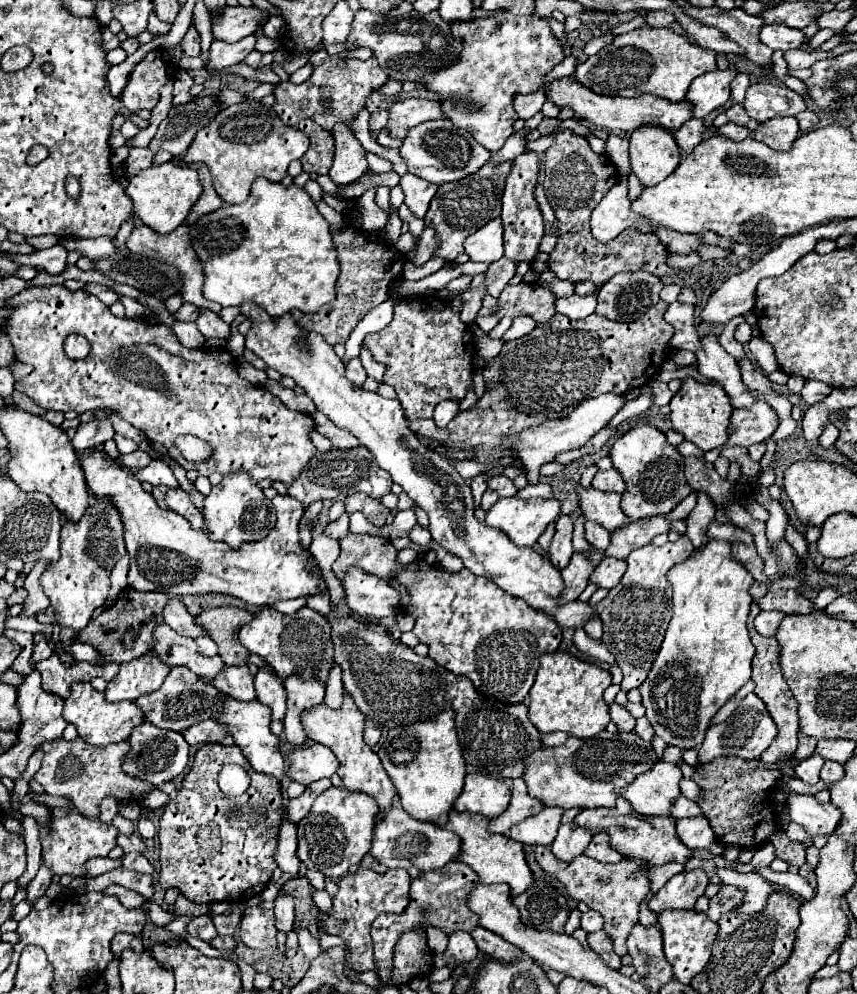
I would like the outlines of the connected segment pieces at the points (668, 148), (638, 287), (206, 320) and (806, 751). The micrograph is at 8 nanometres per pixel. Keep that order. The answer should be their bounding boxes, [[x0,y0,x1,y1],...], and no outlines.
[[629,127,681,187],[595,273,661,321],[195,307,231,339],[793,732,818,768]]

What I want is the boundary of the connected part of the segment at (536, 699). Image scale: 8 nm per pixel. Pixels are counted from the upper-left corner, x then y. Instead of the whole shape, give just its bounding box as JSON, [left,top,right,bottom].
[527,651,611,739]

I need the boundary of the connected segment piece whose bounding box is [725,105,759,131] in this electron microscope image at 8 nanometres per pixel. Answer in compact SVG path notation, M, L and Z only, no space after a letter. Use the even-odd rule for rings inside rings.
M733 105L733 107L729 107L725 113L727 113L727 117L729 117L733 123L743 125L743 127L747 127L747 129L751 129L751 131L755 131L755 129L759 127L759 123L757 123L755 119L749 119L749 117L747 117L743 105Z

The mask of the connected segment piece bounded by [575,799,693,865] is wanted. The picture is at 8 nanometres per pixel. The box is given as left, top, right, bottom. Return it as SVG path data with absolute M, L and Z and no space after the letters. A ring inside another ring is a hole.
M619 799L613 809L607 809L607 807L597 807L597 809L591 809L591 811L583 809L575 817L575 825L583 827L585 831L591 831L591 835L605 831L609 835L611 847L615 847L627 859L645 859L651 865L663 865L663 863L669 863L669 861L685 863L693 855L693 851L687 849L679 841L679 837L675 835L675 819L635 815L631 811L631 803L627 803L627 799Z

